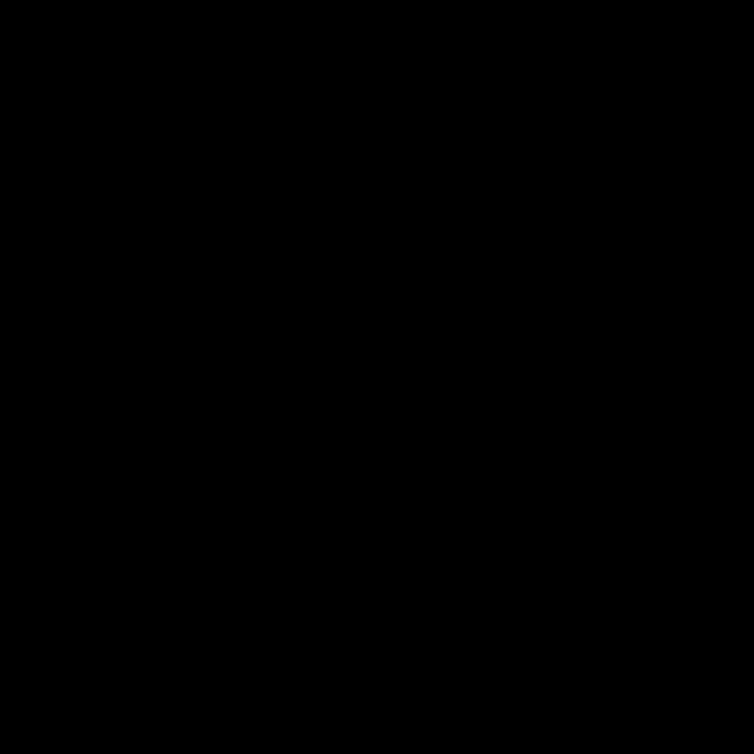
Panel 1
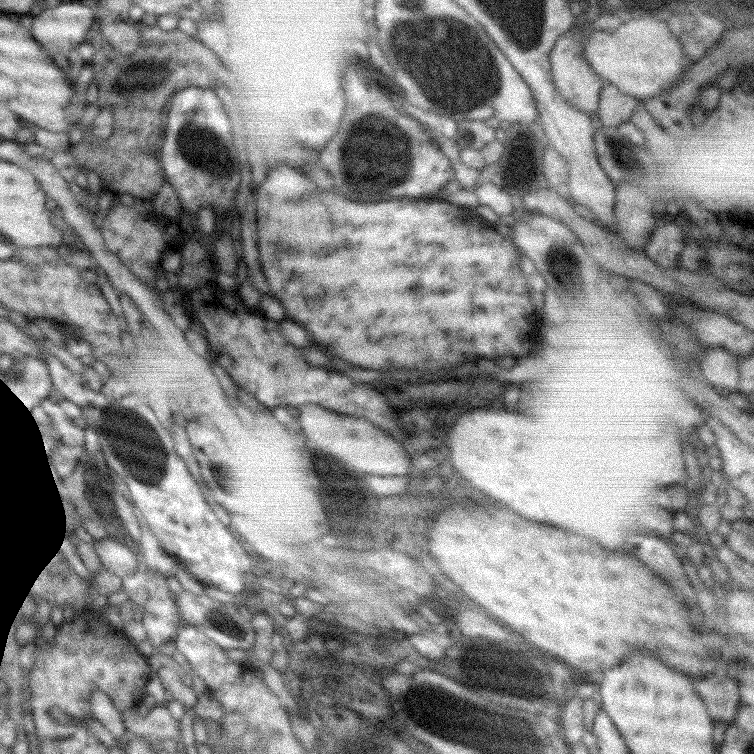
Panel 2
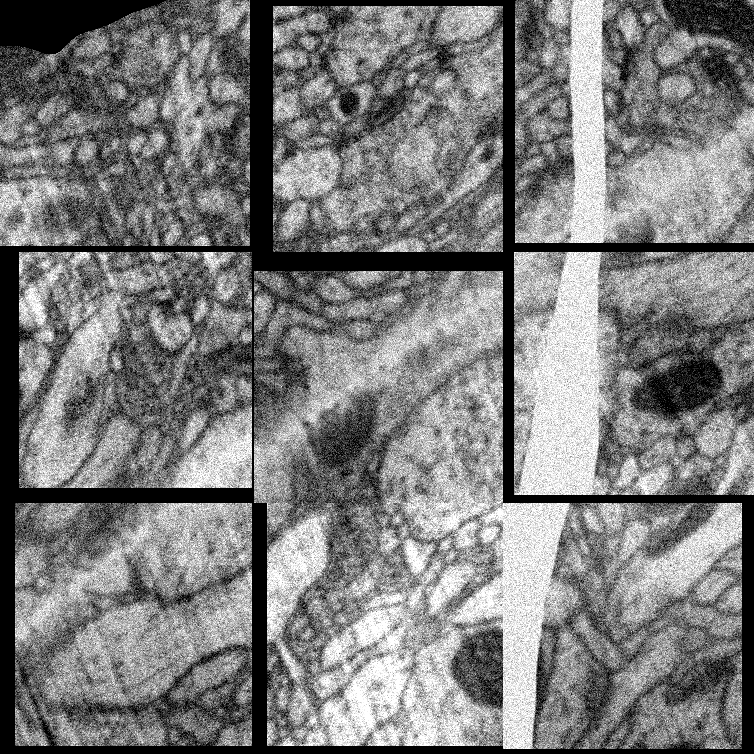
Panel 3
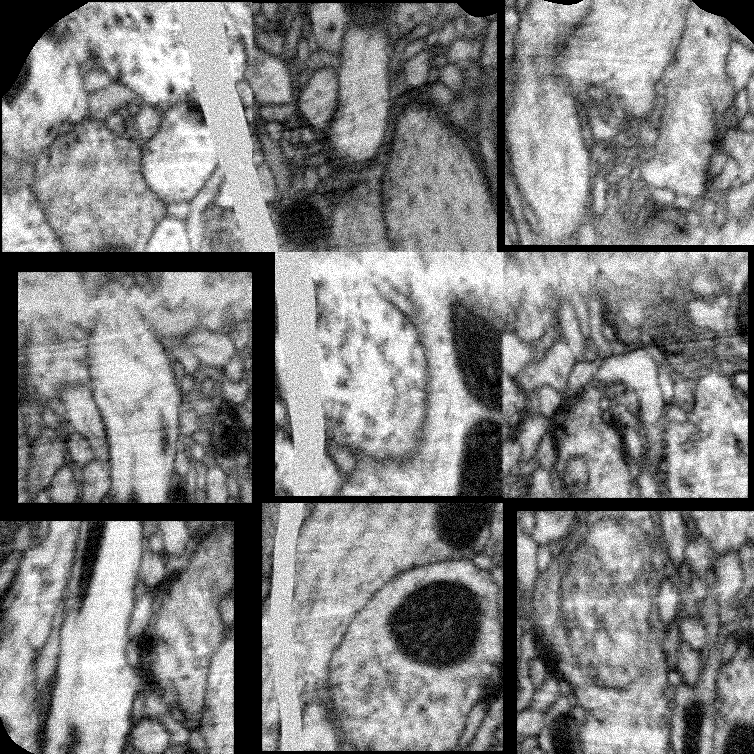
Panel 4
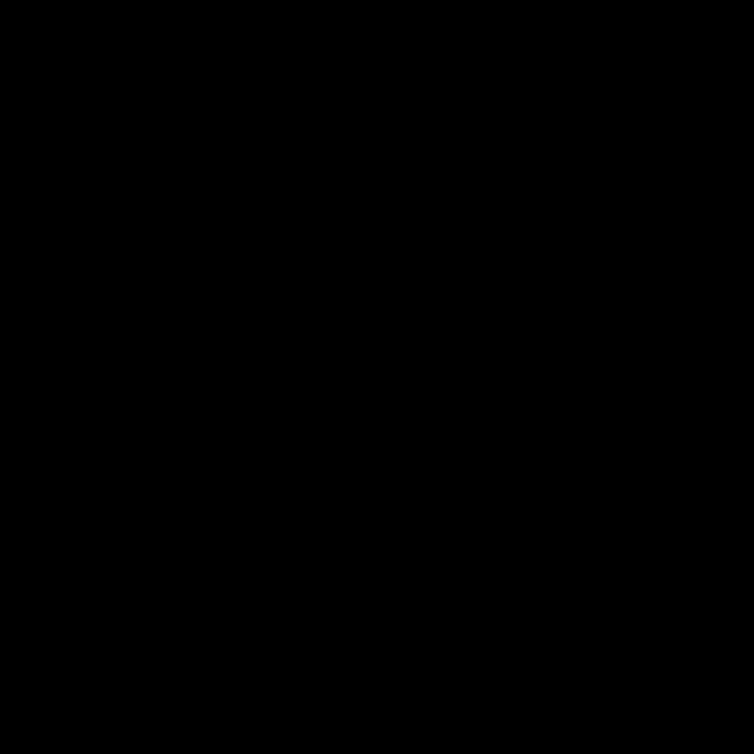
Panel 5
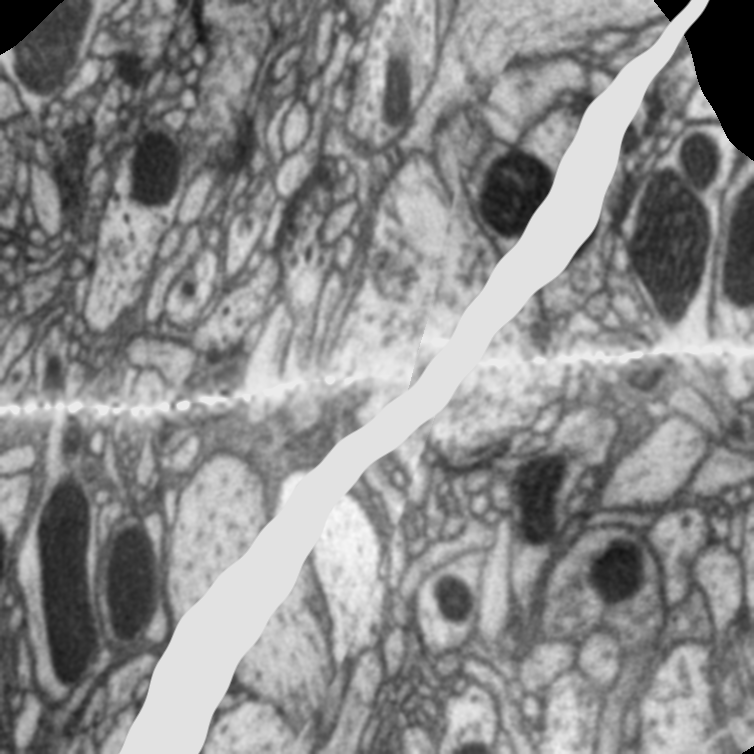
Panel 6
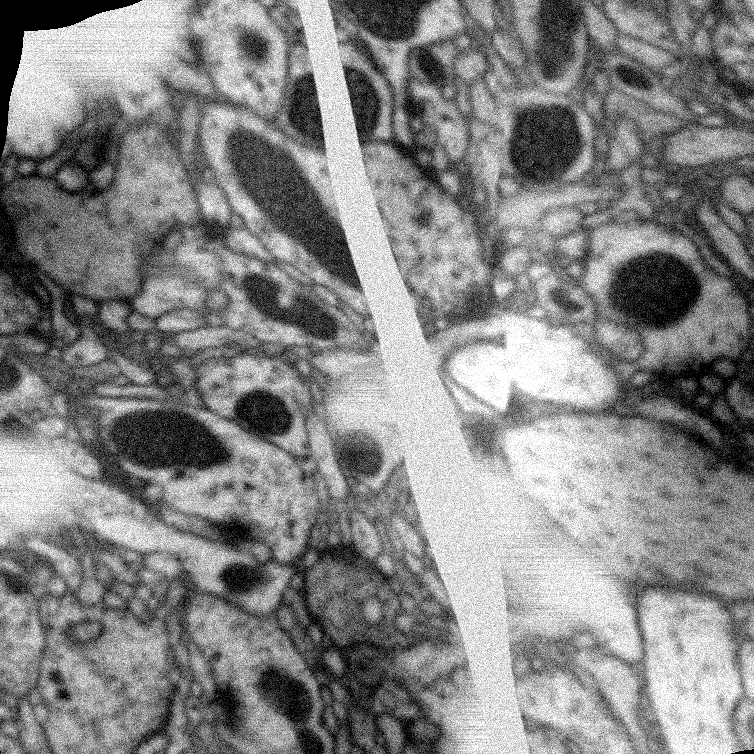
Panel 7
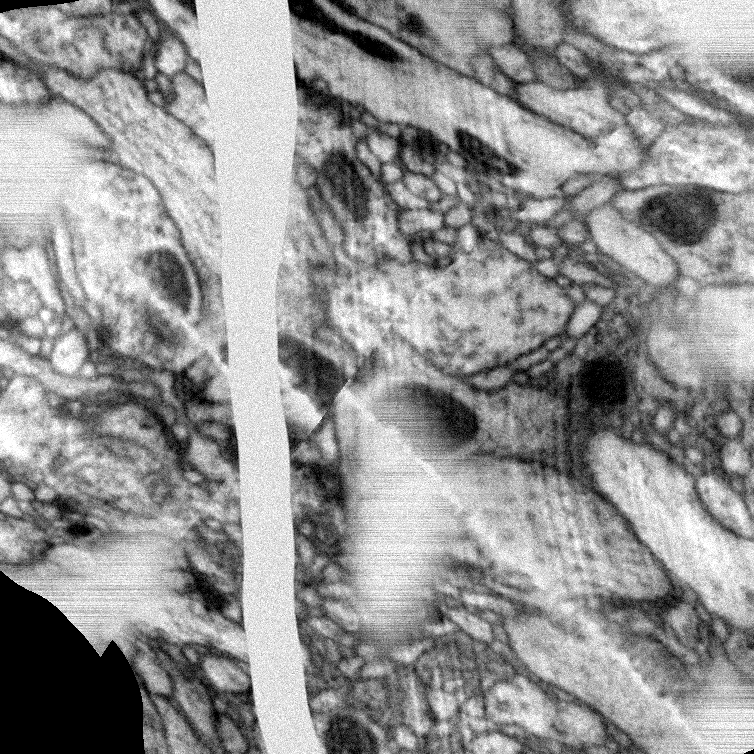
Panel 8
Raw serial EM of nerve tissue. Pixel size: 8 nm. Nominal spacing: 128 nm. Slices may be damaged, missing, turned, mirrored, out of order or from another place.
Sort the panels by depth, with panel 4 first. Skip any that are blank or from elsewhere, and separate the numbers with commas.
4, 8, 3, 6, 2, 7

